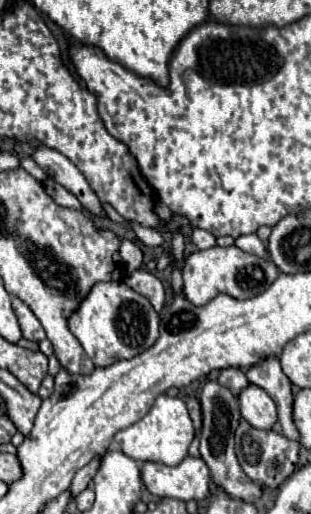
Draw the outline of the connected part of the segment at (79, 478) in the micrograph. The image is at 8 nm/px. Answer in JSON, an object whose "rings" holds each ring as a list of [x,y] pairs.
{"rings":[[[96,457],[94,461],[90,461],[90,465],[82,467],[82,469],[74,475],[74,479],[72,479],[72,483],[70,483],[70,495],[72,495],[72,497],[78,497],[78,495],[88,487],[88,483],[90,483],[92,477],[94,477],[94,473],[98,471],[98,463],[100,463],[100,457]]]}

